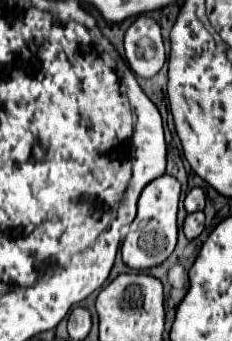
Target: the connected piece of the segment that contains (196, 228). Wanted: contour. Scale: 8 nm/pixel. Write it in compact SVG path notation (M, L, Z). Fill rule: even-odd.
M193 212L185 218L185 224L183 224L183 232L187 236L187 240L193 240L197 238L201 232L203 232L203 226L205 226L205 214L203 212Z

